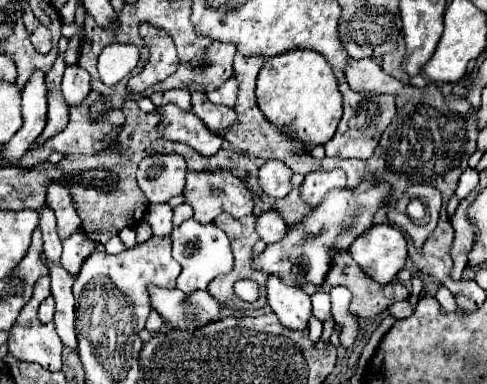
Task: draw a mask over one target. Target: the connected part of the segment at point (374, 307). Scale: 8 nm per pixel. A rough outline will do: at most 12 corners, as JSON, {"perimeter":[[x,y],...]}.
{"perimeter":[[350,252],[334,254],[322,286],[306,292],[352,292],[352,314],[372,318],[410,296],[404,284],[378,284]]}

